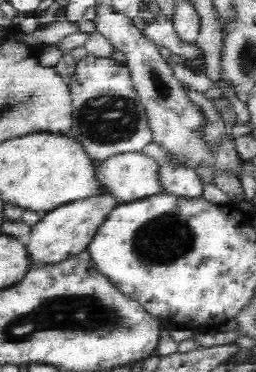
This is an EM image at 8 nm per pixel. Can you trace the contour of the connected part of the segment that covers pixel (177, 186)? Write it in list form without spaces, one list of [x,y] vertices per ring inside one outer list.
[[[163,161],[164,192],[174,193],[191,199],[204,196],[204,183],[196,171],[188,168],[172,167]]]

